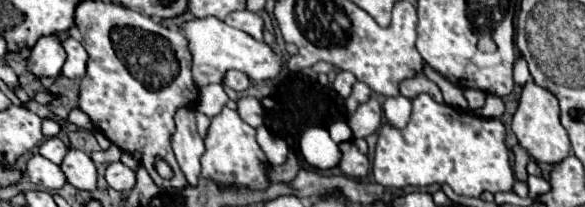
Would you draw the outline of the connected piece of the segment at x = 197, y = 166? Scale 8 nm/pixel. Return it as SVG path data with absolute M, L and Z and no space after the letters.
M181 108L175 114L175 134L171 138L175 158L179 162L179 168L183 170L187 184L197 186L199 176L201 176L201 156L205 152L203 140L197 134L195 126L195 110L193 108Z

